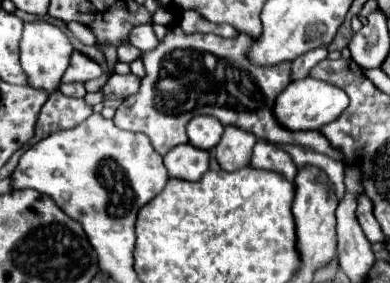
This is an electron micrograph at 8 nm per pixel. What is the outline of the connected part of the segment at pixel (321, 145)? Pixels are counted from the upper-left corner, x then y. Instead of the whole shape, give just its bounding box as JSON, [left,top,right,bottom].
[114,28,346,162]

